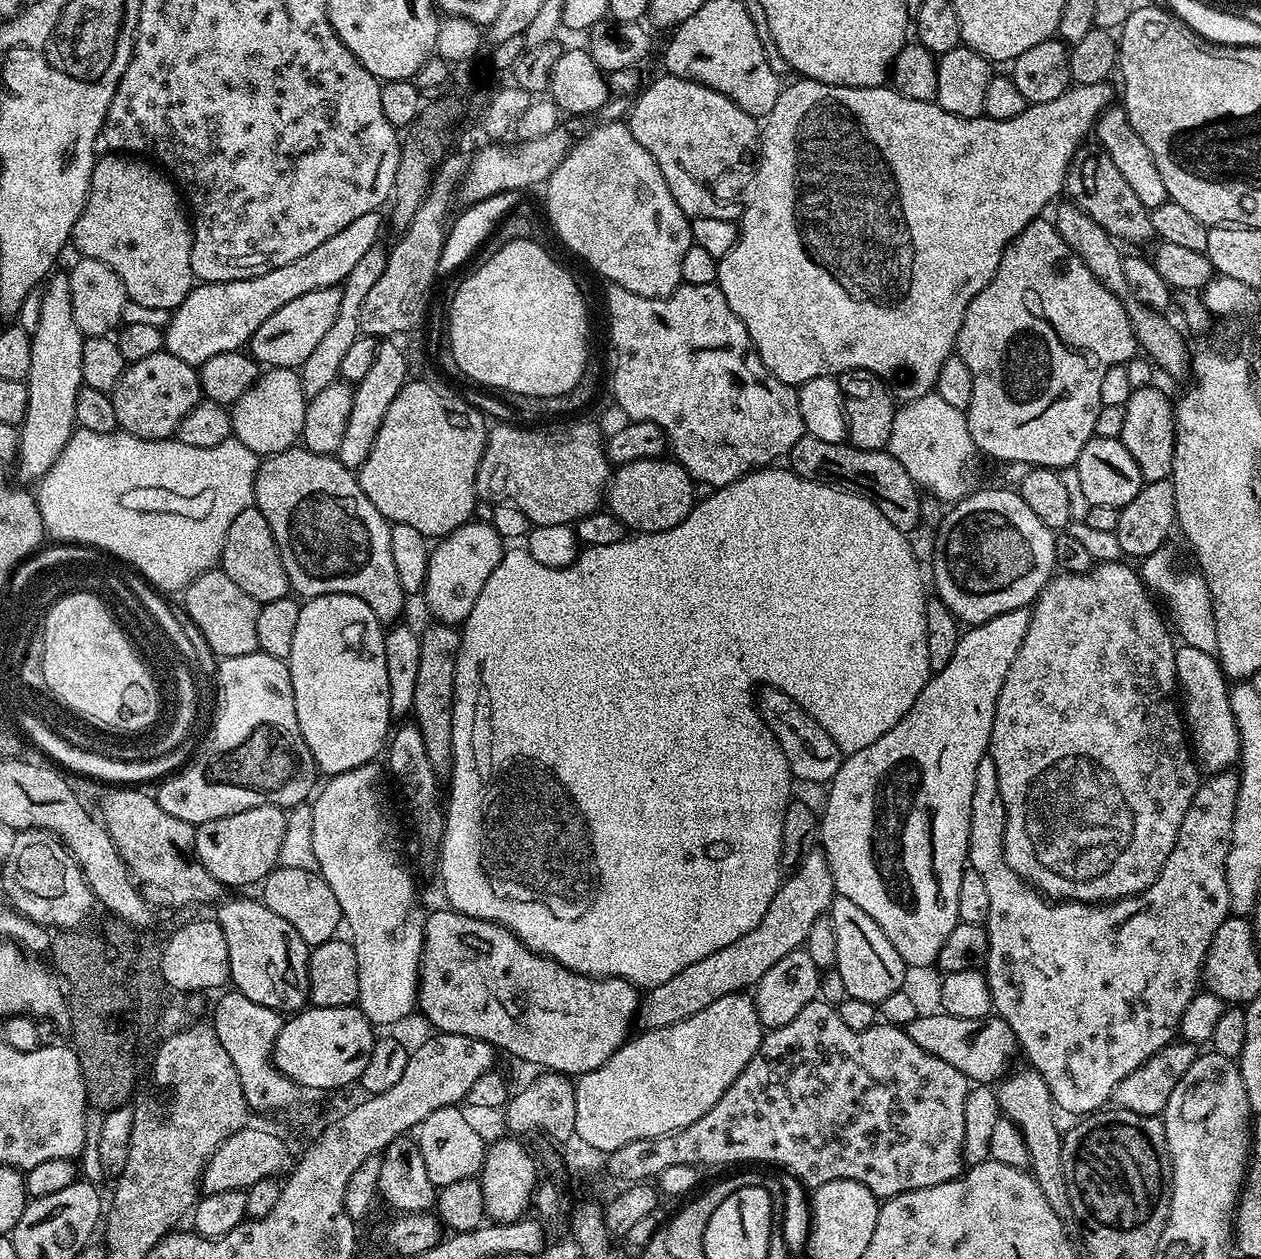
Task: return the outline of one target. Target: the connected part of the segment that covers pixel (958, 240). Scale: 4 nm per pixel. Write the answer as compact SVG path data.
M803 78L793 81L789 88L788 85L781 87L774 110L763 117L755 184L738 220L740 237L734 250L718 261L716 283L722 294L726 294L730 310L734 310L742 326L746 326L762 362L782 382L799 386L810 382L810 378L839 377L841 372L861 368L870 370L891 385L897 401L922 398L935 389L942 362L953 355L966 306L970 306L970 302L994 278L1008 243L1022 234L1029 222L1037 219L1043 213L1040 211L1057 199L1056 195L1064 192L1064 179L1074 154L1089 139L1098 117L1113 103L1111 83L1069 86L1062 95L1054 98L1054 102L1028 105L1018 118L992 120L983 115L967 120L942 110L933 101L906 98L891 86L851 88Z

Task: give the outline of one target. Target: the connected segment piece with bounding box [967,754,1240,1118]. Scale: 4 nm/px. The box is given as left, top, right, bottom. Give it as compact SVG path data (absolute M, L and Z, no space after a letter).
M984 755L978 762L978 770L974 770L974 798L970 798L970 834L968 835L968 863L967 867L978 870L982 883L990 898L990 914L988 915L988 958L986 961L986 975L992 1007L995 1015L1001 1016L1016 1035L1019 1051L1024 1056L1031 1069L1042 1076L1049 1087L1055 1107L1062 1113L1069 1112L1073 1118L1083 1118L1089 1114L1101 1111L1116 1095L1118 1082L1126 1078L1142 1062L1146 1062L1158 1050L1173 1043L1177 1039L1180 1019L1190 1006L1190 1002L1202 984L1204 959L1210 950L1210 942L1214 938L1218 926L1230 915L1230 890L1226 890L1226 854L1230 850L1232 841L1232 827L1234 826L1234 806L1240 785L1239 775L1235 771L1214 772L1207 778L1201 779L1198 790L1192 799L1190 810L1186 810L1186 818L1182 818L1182 826L1178 830L1178 838L1174 842L1174 850L1170 850L1170 858L1166 858L1166 866L1162 866L1160 877L1146 890L1137 896L1127 896L1121 900L1111 902L1081 902L1079 900L1061 900L1053 902L1044 893L1036 891L1027 884L1006 862L1004 857L1004 831L1006 830L1006 806L1002 798L1002 790L998 790L998 770L994 766L991 755Z

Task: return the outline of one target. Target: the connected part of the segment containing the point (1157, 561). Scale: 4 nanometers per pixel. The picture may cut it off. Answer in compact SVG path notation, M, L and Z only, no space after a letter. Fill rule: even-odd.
M1171 543L1163 544L1158 546L1158 550L1154 550L1154 554L1143 557L1138 564L1140 579L1149 589L1168 596L1168 608L1172 611L1170 620L1178 636L1178 631L1180 631L1179 639L1183 643L1194 646L1194 650L1215 653L1218 646L1218 630L1214 622L1214 610L1208 584L1199 571L1193 570L1191 567L1189 567L1190 569L1183 568L1176 561L1176 552L1172 547Z

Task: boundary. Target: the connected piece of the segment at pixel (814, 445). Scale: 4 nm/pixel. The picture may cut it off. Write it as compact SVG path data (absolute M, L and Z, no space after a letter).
M806 434L798 438L798 442L794 442L794 446L786 457L786 464L795 476L801 476L804 480L832 484L836 488L845 488L848 492L856 492L860 496L865 496L870 502L874 502L878 510L882 510L882 514L886 514L886 518L890 518L890 522L894 522L894 526L898 526L898 530L902 533L907 534L919 521L921 493L916 483L910 478L910 474L906 474L902 462L898 462L898 458L894 458L887 450L883 452L862 450L847 442L842 444L822 442L822 438L814 438Z

